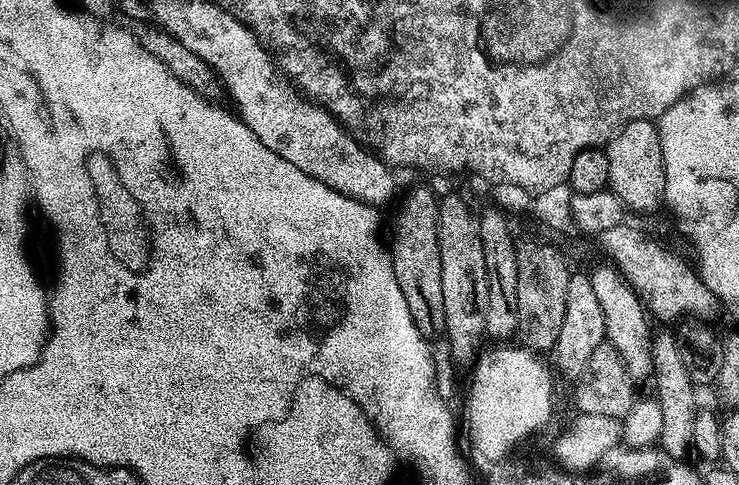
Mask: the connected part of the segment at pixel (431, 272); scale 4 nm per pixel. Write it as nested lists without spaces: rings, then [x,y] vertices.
[[[416,184],[404,196],[396,217],[392,220],[392,244],[390,255],[394,278],[398,278],[398,286],[402,290],[402,298],[406,298],[406,306],[410,310],[410,318],[414,318],[414,326],[425,338],[433,338],[444,328],[444,307],[442,306],[442,254],[438,242],[438,214],[440,205],[435,196],[424,184]]]

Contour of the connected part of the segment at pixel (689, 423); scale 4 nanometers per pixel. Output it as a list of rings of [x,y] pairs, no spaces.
[[[657,331],[652,337],[652,374],[651,383],[656,383],[654,398],[662,406],[662,434],[658,441],[665,457],[680,462],[684,455],[689,455],[694,434],[694,422],[698,405],[696,405],[697,385],[693,384],[690,374],[686,374],[686,362],[682,362],[681,341],[668,332]]]

